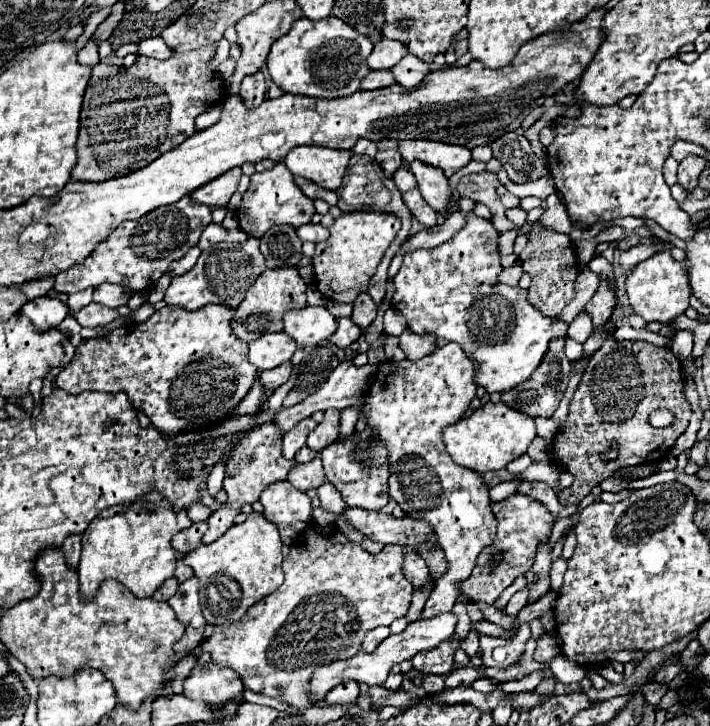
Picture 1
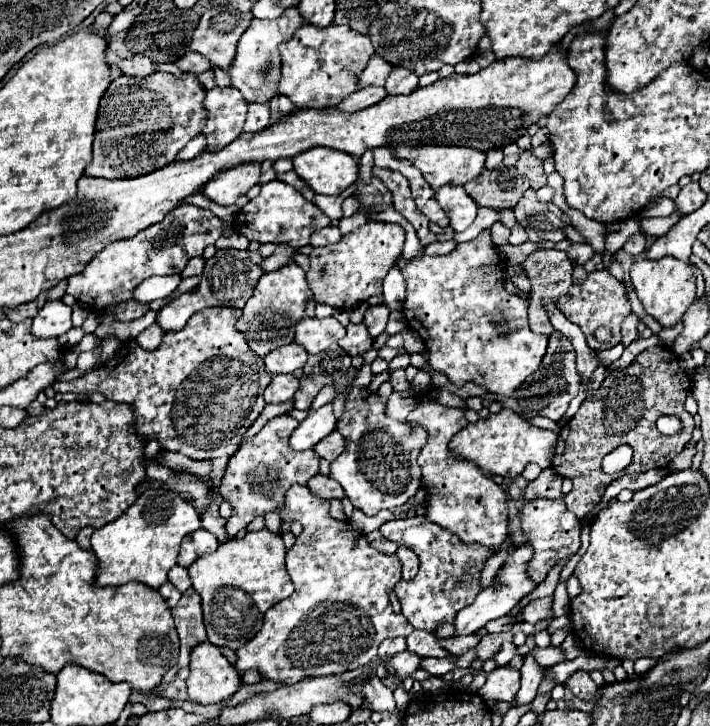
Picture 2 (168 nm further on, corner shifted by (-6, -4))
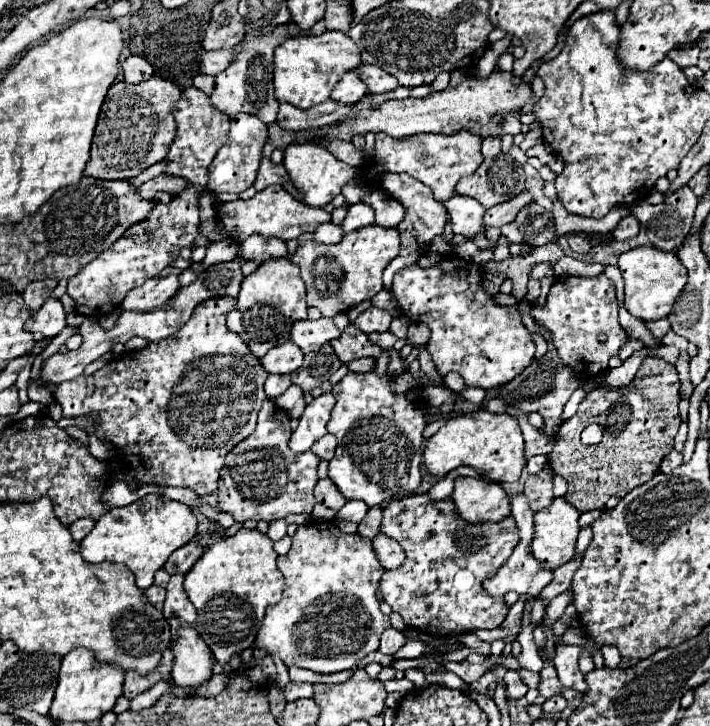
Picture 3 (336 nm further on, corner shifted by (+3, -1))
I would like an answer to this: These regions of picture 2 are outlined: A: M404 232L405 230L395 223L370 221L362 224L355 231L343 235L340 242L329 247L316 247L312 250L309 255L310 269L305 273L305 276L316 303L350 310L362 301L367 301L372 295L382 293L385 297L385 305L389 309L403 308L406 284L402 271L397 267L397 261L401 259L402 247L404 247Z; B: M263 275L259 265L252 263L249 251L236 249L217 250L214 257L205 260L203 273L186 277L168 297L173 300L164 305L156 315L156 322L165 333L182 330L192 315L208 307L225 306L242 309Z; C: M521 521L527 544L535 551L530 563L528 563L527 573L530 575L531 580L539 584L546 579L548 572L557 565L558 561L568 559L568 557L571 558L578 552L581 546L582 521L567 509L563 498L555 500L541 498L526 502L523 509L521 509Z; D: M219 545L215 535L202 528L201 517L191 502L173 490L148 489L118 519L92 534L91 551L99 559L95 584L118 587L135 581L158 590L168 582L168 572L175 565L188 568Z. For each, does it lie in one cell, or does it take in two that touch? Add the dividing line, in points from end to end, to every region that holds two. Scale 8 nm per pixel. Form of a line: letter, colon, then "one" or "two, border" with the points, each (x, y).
A: two, border (396, 266), (383, 278), (383, 293)
B: two, border (201, 274), (201, 278), (195, 287), (182, 292), (173, 299)
C: one
D: two, border (201, 528), (199, 527), (191, 532), (180, 543), (176, 558), (177, 564)

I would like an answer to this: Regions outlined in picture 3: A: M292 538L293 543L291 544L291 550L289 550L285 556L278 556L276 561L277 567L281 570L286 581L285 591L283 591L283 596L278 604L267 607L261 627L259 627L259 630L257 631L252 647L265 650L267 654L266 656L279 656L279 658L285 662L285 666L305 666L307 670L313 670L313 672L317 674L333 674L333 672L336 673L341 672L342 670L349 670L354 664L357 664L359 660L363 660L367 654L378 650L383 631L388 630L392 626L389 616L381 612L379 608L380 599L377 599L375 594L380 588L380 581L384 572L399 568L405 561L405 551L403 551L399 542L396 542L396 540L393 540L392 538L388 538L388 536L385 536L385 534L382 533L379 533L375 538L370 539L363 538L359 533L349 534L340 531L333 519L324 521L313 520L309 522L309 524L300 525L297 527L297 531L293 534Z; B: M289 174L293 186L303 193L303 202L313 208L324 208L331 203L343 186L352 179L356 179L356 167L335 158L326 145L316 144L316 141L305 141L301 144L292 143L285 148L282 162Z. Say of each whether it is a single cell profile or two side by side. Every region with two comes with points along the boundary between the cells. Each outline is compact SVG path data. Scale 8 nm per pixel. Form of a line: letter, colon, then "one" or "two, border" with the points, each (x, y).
A: two, border (372, 539), (373, 549), (385, 570)
B: one

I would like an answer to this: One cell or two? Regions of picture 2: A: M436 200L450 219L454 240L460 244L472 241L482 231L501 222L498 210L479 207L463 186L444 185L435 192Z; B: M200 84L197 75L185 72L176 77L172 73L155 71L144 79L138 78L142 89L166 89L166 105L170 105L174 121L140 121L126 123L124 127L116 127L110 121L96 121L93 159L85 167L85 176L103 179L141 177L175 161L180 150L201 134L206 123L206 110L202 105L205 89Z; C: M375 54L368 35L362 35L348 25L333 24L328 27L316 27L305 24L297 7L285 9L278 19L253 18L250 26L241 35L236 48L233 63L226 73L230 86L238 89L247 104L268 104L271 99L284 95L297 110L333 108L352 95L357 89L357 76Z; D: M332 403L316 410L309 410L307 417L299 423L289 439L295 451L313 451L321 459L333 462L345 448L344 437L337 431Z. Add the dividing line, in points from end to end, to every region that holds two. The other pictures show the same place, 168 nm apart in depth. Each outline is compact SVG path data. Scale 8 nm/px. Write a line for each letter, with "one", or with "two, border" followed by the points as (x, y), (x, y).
A: two, border (479, 207), (471, 223), (463, 230), (455, 233)
B: one
C: two, border (305, 24), (278, 46), (280, 56), (279, 94)
D: two, border (336, 430), (334, 429), (324, 436), (312, 450)

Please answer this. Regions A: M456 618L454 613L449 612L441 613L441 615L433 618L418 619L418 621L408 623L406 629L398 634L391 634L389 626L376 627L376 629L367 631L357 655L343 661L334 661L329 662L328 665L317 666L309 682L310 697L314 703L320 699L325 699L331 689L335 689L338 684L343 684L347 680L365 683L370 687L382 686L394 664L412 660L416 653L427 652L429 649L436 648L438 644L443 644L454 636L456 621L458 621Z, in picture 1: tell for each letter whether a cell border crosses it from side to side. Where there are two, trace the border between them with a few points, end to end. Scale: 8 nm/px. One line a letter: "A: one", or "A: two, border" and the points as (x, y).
A: two, border (390, 634), (372, 652), (360, 652)

